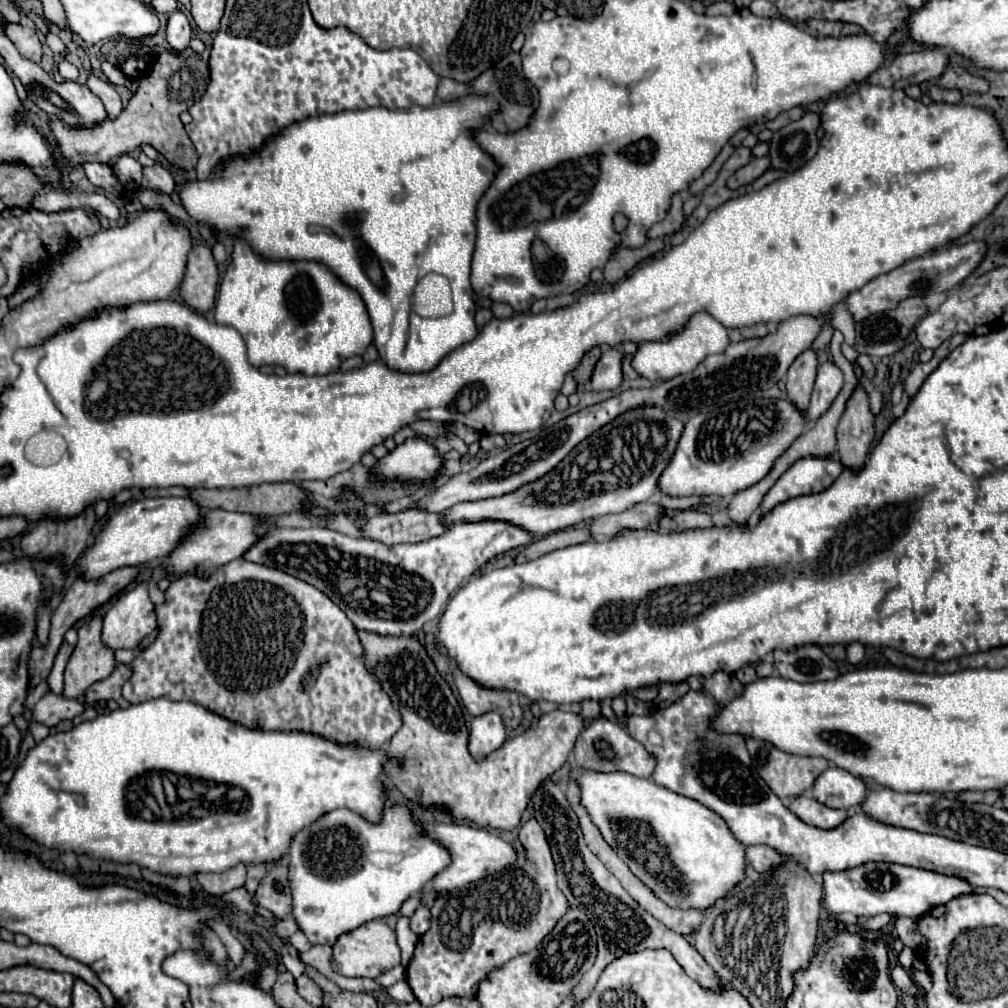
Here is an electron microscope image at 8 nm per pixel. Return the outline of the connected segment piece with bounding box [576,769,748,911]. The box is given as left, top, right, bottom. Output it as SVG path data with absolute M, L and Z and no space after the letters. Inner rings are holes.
M582 769L582 775L576 781L582 789L582 805L588 809L606 843L620 855L630 871L666 905L706 911L716 901L726 899L726 895L744 881L744 871L748 865L744 845L734 839L724 819L706 805L690 797L672 793L652 779L640 779L630 773L594 773Z

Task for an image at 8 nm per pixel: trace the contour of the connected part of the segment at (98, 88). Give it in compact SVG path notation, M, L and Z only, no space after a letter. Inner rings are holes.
M90 75L84 85L104 103L104 109L110 119L116 119L122 113L122 101L120 101L120 95L114 85L106 83L104 79L100 79L96 75Z

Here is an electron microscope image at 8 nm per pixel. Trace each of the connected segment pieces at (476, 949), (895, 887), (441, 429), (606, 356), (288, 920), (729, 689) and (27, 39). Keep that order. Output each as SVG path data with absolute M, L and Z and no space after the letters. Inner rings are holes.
M534 817L522 823L520 841L528 851L528 863L514 875L512 885L508 885L506 875L494 883L478 881L462 893L468 897L464 907L456 907L456 893L436 897L432 925L420 937L406 969L406 981L422 1005L434 1005L444 997L472 999L478 983L488 979L490 971L532 951L554 929L560 917L566 915L568 901L556 883L550 845Z
M866 863L854 869L824 873L824 907L830 913L854 913L856 917L872 917L880 913L896 913L906 917L922 917L932 907L946 905L950 899L972 893L974 887L960 877L944 875L928 869L888 863ZM892 875L892 885L890 885Z
M416 419L410 423L410 427L418 433L418 435L426 435L426 437L440 437L448 431L448 427L440 421L430 421L430 419Z
M610 347L602 353L598 359L594 371L592 371L592 391L606 391L606 389L618 389L622 383L622 361L620 361L620 351L616 347Z
M288 915L288 917L284 917L284 919L276 919L276 923L274 923L274 931L278 933L278 937L280 939L288 939L288 937L292 937L294 933L296 933L296 921Z
M724 671L714 673L708 679L702 679L706 693L718 703L722 701L730 701L730 697L734 697L734 693L738 693L738 689L742 689L742 683L736 681L734 675L728 675Z
M8 23L6 25L6 35L16 45L16 49L20 51L22 57L26 57L26 59L30 59L34 63L40 63L42 45L40 45L40 39L38 39L34 29L22 27L20 23Z

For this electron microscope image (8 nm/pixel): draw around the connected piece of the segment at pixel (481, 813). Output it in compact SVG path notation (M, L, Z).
M362 629L358 631L358 637L364 647L364 665L368 667L372 677L380 683L380 687L388 693L388 697L392 699L392 703L398 707L402 715L402 727L386 747L388 759L384 763L384 771L388 779L408 799L416 799L422 805L432 805L432 803L446 805L450 813L458 819L468 819L482 827L494 827L504 831L512 831L514 827L518 827L522 811L526 809L528 797L548 775L552 775L556 769L560 769L566 763L568 753L574 747L574 741L584 727L584 719L578 713L554 709L542 715L538 725L532 727L530 731L508 739L500 749L486 755L484 759L474 759L468 751L468 729L466 729L460 705L450 685L442 679L434 661L426 653L426 647L418 641L418 637L416 635L390 637L390 635L376 635Z

